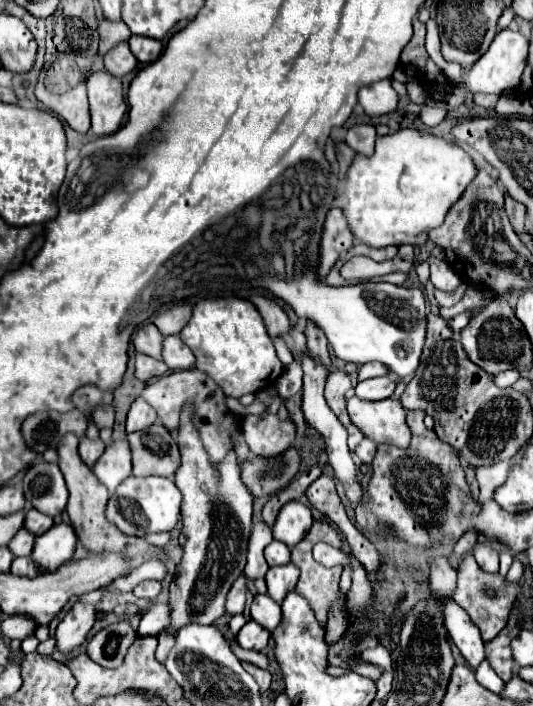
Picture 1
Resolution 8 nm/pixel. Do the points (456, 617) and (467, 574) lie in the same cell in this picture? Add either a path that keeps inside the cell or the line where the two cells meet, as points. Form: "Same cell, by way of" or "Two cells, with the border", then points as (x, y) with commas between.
Two cells, with the border (453, 599), (460, 608), (463, 608), (468, 613), (472, 622), (480, 629), (482, 640), (485, 643)

